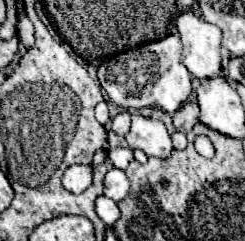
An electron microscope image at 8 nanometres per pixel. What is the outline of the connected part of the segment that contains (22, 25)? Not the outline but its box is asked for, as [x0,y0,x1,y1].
[17,16,35,48]

